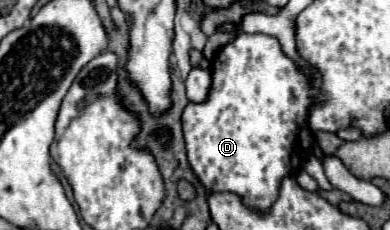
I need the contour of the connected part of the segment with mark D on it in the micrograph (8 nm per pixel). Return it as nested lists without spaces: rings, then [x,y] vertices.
[[[240,34],[230,44],[220,48],[214,54],[214,60],[212,60],[212,86],[210,86],[210,92],[208,92],[206,100],[202,100],[202,104],[188,102],[184,112],[182,112],[182,132],[184,132],[184,142],[186,142],[188,164],[190,164],[192,172],[196,174],[196,178],[200,180],[200,184],[210,192],[234,192],[236,196],[242,196],[242,202],[248,208],[254,208],[254,212],[270,212],[270,204],[274,204],[274,200],[278,200],[278,188],[282,184],[282,178],[296,176],[302,170],[308,156],[312,154],[314,134],[308,128],[308,116],[310,116],[310,108],[316,104],[320,92],[322,92],[320,72],[310,64],[308,66],[298,66],[292,58],[288,58],[284,54],[278,38],[274,38],[274,36],[268,36],[268,34]]]

